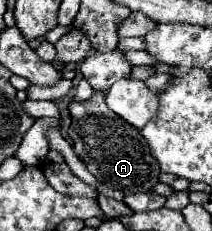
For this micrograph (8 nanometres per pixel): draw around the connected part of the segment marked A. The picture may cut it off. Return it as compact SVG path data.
M93 93L93 97L87 101L71 101L69 113L73 117L69 127L73 149L87 169L97 177L97 181L111 189L119 189L125 195L151 191L159 183L161 169L155 165L155 157L151 157L151 151L147 149L147 141L139 137L139 129L127 125L127 121L115 117L115 113L107 109L105 93Z

